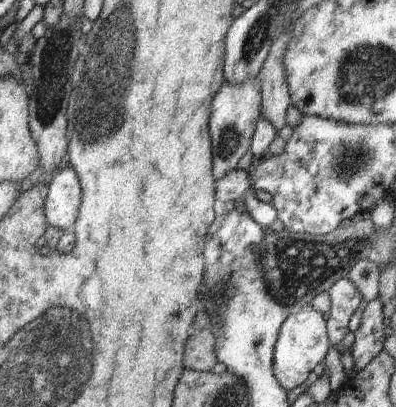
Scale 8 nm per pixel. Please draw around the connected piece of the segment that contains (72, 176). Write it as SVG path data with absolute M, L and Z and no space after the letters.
M66 166L50 181L50 189L44 209L48 225L67 232L72 230L80 215L82 189L79 173L72 166Z

